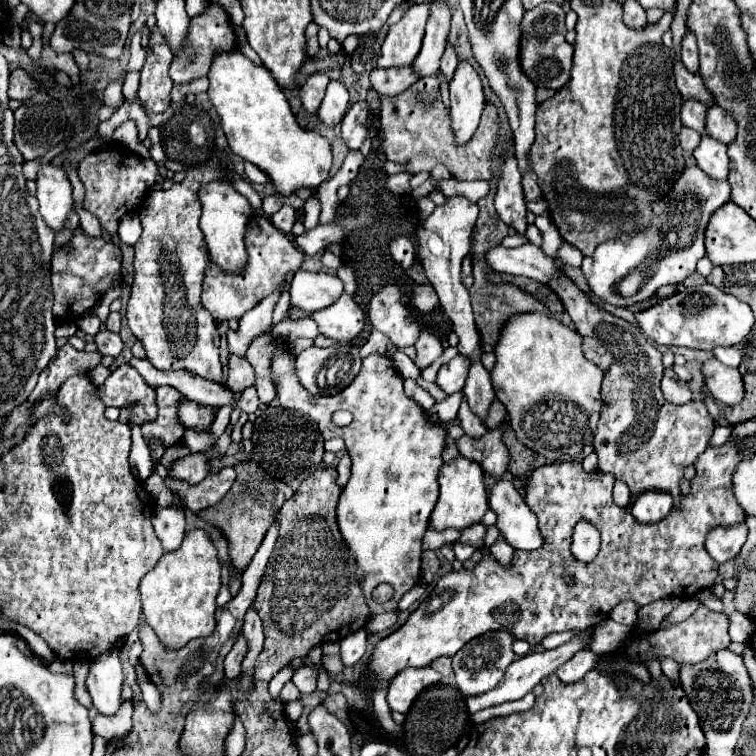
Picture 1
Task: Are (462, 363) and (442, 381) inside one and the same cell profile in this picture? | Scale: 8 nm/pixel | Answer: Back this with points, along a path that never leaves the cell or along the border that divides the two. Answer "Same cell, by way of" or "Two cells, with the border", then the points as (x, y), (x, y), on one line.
Same cell, by way of (458, 367)

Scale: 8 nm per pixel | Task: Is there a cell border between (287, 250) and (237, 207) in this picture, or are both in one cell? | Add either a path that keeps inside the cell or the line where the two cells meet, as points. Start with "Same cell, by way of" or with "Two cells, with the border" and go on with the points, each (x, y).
Two cells, with the border (232, 275), (240, 275), (247, 264), (249, 254), (245, 247), (245, 233), (247, 232), (250, 218), (253, 218), (258, 213)

